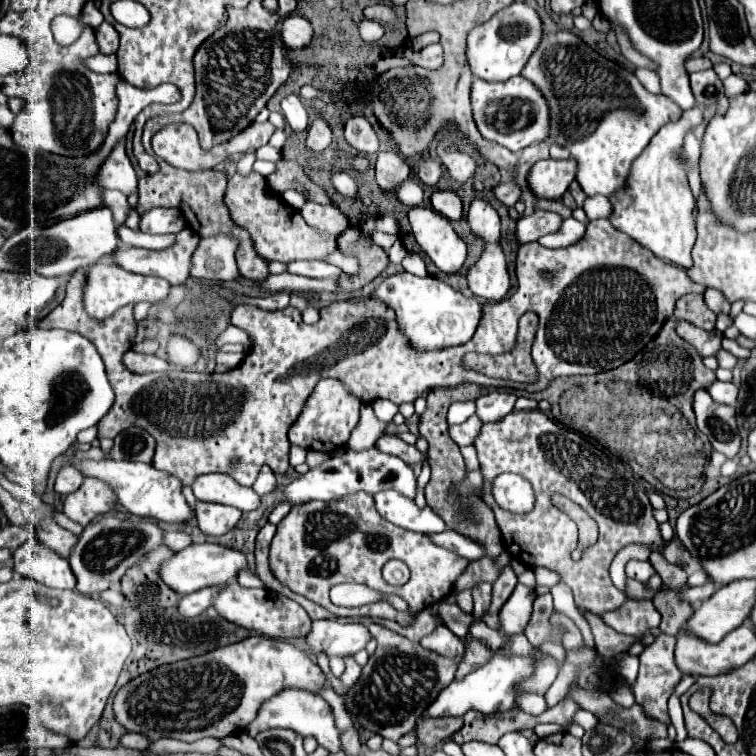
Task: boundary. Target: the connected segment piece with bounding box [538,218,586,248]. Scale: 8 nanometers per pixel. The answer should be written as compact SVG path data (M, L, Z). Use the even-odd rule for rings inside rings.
M568 218L562 222L562 228L558 228L556 234L546 234L538 242L548 248L564 248L568 244L576 244L584 236L584 230L586 230L584 224L580 224L574 218Z

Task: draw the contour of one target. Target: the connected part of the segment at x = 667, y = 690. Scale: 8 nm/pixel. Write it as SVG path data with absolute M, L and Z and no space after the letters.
M660 634L650 646L644 648L644 652L640 654L640 672L636 682L632 684L632 692L636 696L636 702L644 708L646 714L650 714L652 718L670 724L670 716L668 716L668 698L672 694L672 688L680 682L682 672L676 668L674 662L674 646L676 646L676 636L668 636L668 634Z

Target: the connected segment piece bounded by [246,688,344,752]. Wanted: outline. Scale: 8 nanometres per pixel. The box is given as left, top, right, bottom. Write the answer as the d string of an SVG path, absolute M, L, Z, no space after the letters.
M288 688L280 694L276 694L272 700L266 700L264 706L260 708L258 718L246 728L246 732L254 738L258 732L272 730L272 728L288 728L300 736L312 736L328 752L344 750L344 746L342 746L342 734L344 732L340 732L340 728L336 728L332 708L328 706L328 702L322 696L312 694L312 692L300 692L300 690Z

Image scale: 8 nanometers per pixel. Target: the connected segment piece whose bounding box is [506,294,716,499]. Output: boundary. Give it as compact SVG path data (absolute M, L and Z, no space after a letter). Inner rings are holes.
M700 294L682 296L676 302L674 314L676 316L664 324L660 334L650 340L648 346L628 364L593 376L552 380L546 390L538 393L512 388L506 388L506 391L515 393L518 397L548 400L558 422L596 438L614 456L632 458L638 460L638 466L646 466L646 477L656 492L662 494L664 488L664 494L689 499L696 496L704 484L704 468L708 460L706 456L710 457L712 452L707 436L697 430L696 416L692 412L692 394L700 388L706 388L716 380L716 376L702 364L702 358L696 354L696 350L690 348L690 344L686 344L674 332L674 324L676 320L686 320L698 328L712 330L716 314L706 308ZM688 422L696 432L688 428ZM696 435L703 439L704 444L702 440L696 440Z

